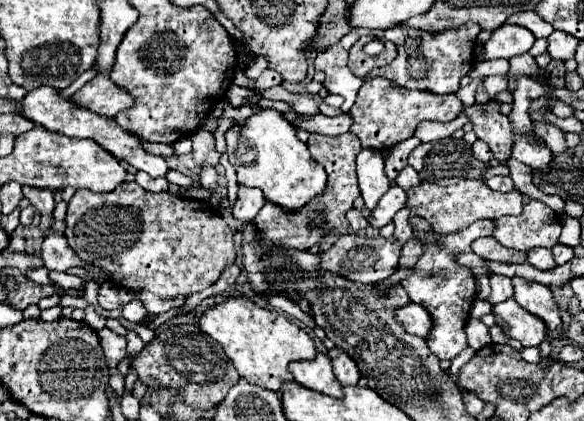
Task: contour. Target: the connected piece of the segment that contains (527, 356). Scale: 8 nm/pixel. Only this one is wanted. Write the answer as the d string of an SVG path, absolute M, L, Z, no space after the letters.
M524 347L520 350L520 354L524 360L529 363L539 364L543 361L552 361L553 358L549 355L547 358L541 358L538 347Z

